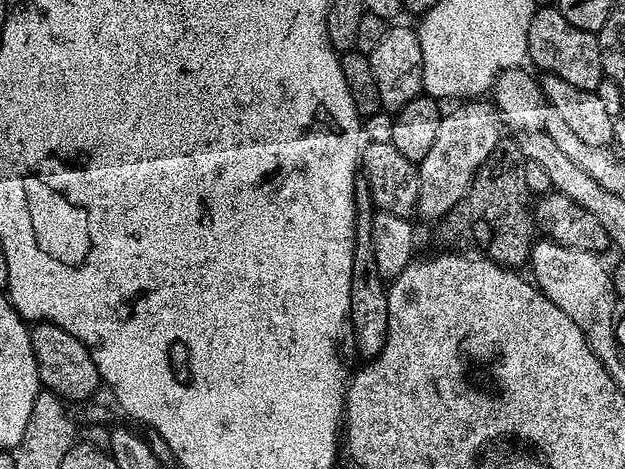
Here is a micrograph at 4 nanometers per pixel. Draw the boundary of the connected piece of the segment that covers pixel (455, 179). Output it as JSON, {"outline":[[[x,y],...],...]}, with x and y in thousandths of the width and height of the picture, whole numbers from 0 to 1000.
{"outline":[[[744,215],[726,226],[731,230],[720,245],[718,239],[707,243],[696,303],[670,352],[674,384],[666,392],[670,403],[669,461],[694,471],[712,461],[760,397],[760,384],[781,350],[776,345],[800,316],[805,245],[787,217],[770,217],[776,215]]]}

